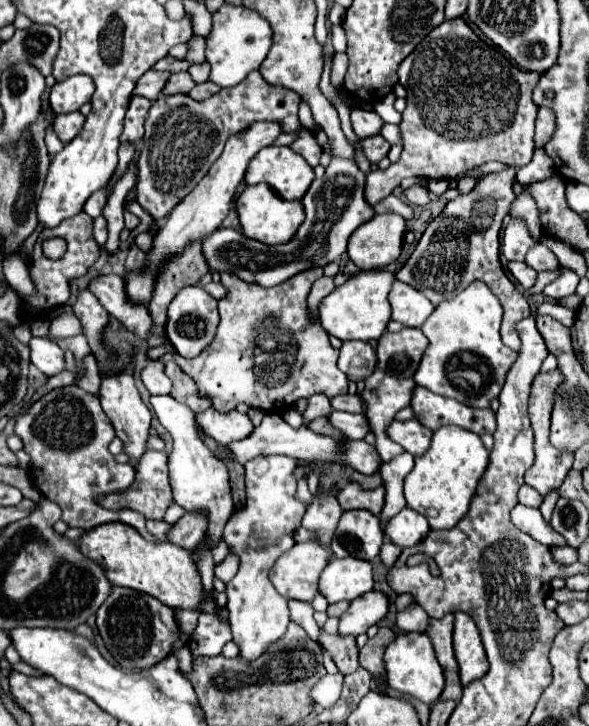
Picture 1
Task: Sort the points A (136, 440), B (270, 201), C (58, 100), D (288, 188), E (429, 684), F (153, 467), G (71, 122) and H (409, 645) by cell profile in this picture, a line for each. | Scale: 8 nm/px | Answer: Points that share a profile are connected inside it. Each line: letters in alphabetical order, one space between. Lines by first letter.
A
B
C
D
E H
F
G

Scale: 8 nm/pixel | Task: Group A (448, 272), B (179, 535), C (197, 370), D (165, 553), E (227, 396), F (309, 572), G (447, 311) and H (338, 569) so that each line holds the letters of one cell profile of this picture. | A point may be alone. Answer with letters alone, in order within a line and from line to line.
A
B
C E
D
F
G
H

